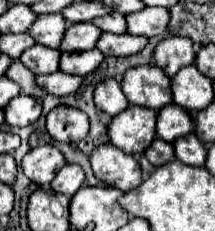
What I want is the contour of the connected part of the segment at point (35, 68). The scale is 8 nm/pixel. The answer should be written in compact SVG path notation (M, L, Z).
M34 44L32 48L24 50L20 62L34 74L54 74L60 70L60 50Z

